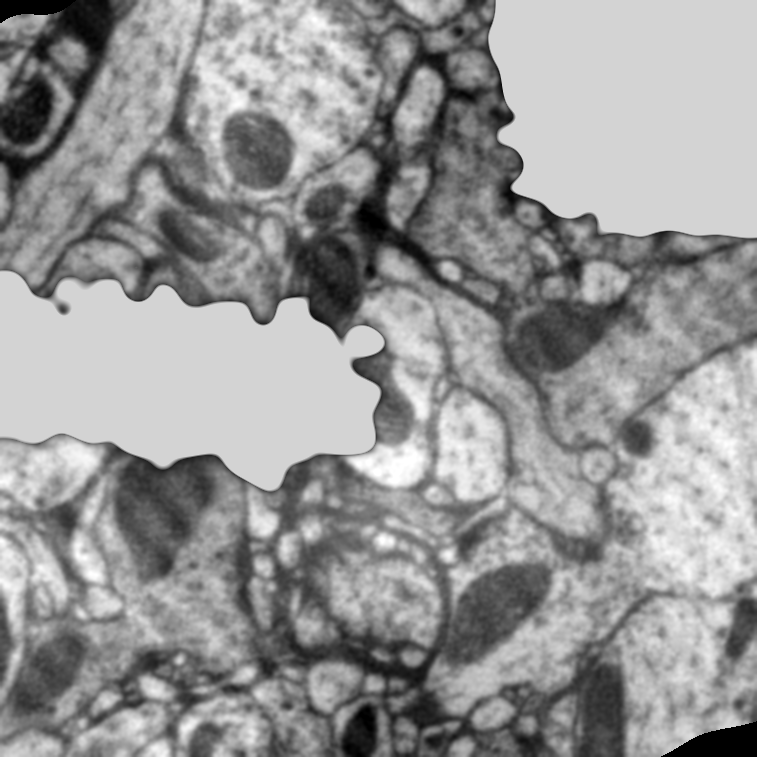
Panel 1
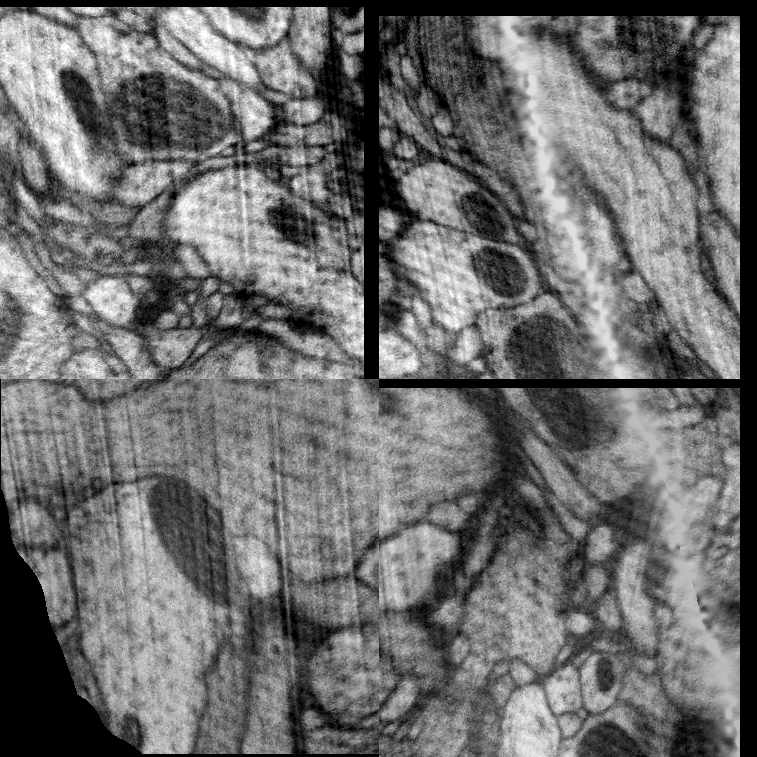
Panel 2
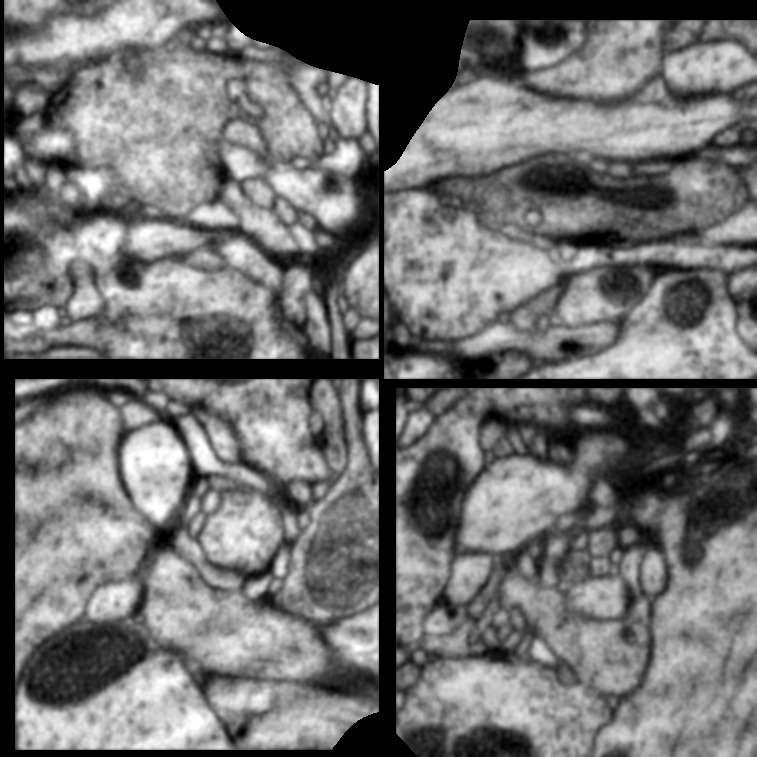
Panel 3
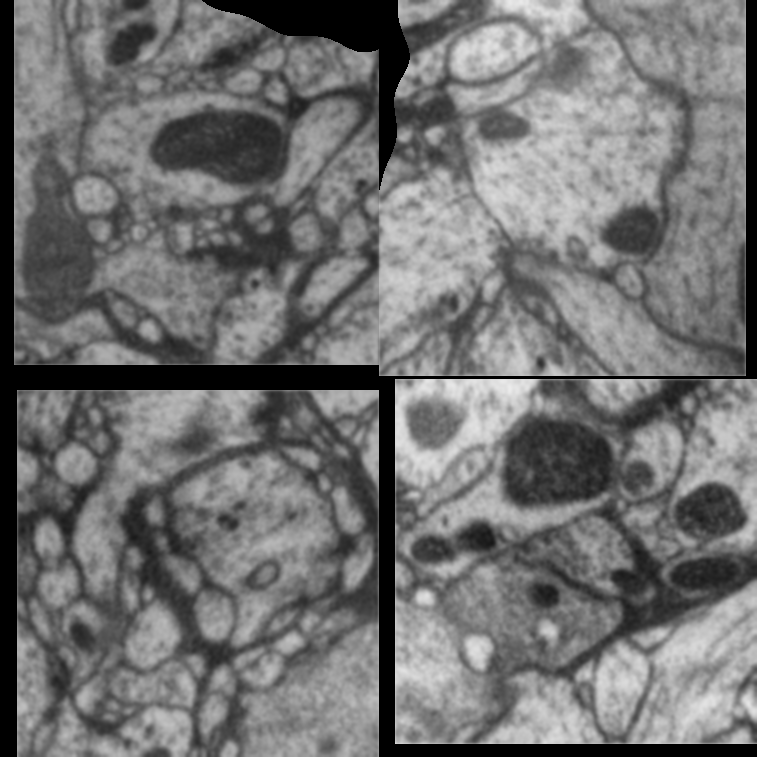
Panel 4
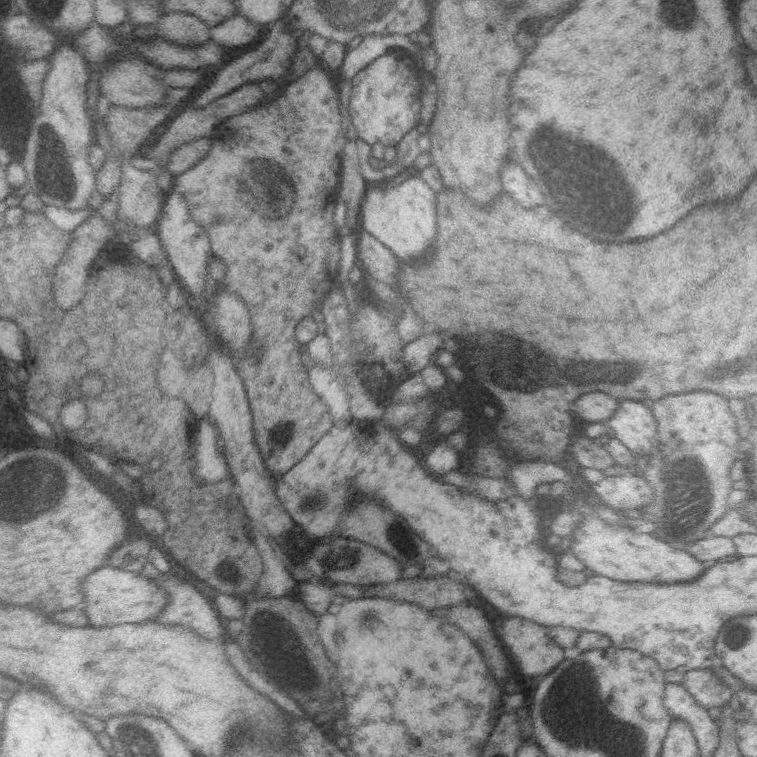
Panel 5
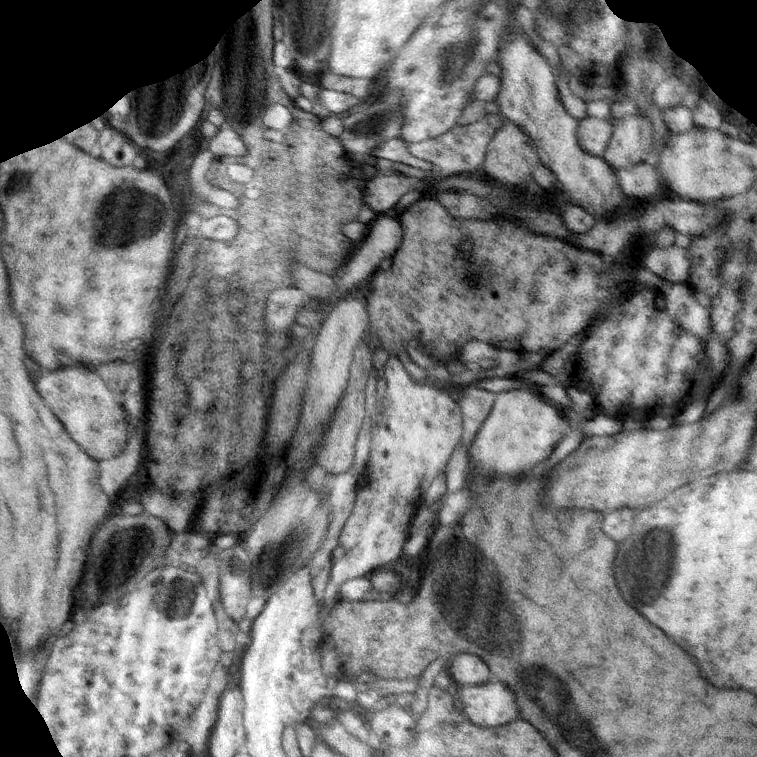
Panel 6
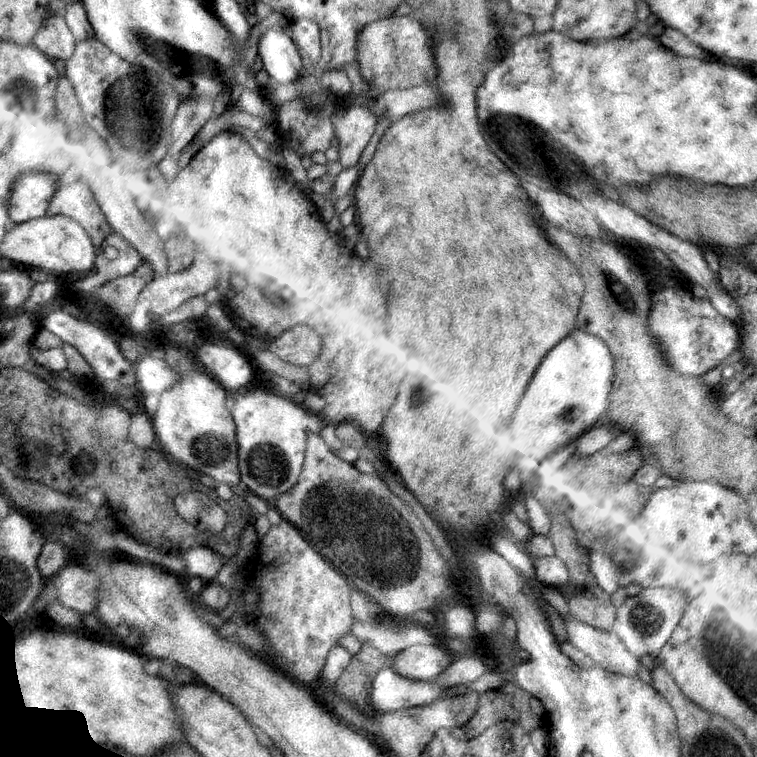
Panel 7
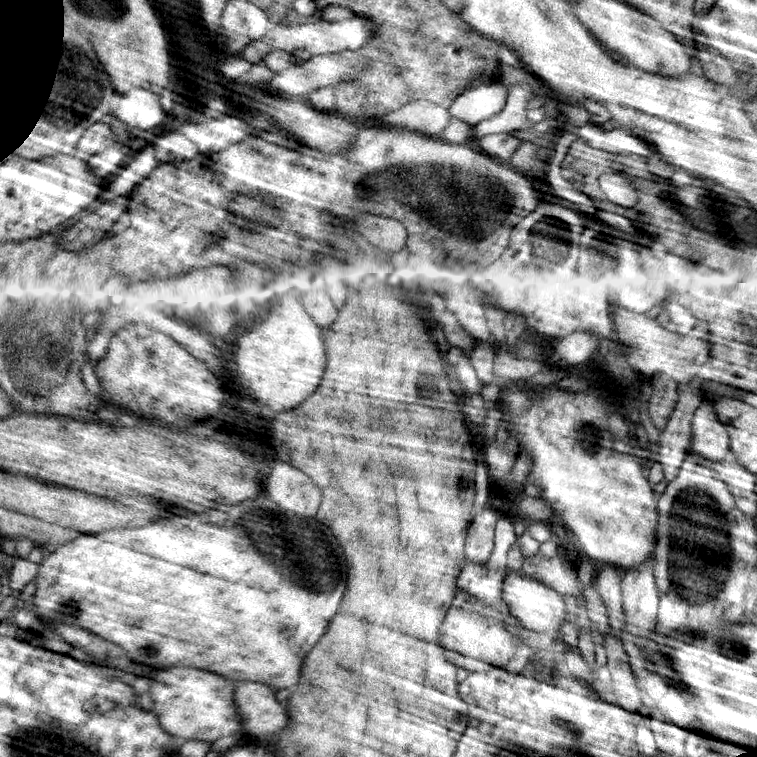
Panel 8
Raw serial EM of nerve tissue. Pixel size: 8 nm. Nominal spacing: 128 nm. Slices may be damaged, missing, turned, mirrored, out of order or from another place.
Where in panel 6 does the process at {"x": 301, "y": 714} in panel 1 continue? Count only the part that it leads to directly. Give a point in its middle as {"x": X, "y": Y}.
{"x": 457, "y": 151}

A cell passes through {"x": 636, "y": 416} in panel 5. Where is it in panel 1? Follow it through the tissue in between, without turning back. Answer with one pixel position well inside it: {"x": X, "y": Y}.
{"x": 600, "y": 282}

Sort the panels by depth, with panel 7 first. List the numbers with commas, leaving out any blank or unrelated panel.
7, 2, 8, 3, 5, 6, 4, 1

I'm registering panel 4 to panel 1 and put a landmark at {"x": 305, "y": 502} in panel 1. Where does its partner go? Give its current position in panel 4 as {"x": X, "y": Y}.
{"x": 363, "y": 561}

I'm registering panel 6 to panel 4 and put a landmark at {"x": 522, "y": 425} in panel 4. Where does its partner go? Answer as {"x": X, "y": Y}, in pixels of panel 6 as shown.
{"x": 328, "y": 531}

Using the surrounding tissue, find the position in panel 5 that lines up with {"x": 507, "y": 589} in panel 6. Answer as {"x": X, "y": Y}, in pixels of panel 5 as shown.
{"x": 541, "y": 329}

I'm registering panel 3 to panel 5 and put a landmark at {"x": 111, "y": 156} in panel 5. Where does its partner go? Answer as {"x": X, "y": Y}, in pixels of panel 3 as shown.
{"x": 315, "y": 241}

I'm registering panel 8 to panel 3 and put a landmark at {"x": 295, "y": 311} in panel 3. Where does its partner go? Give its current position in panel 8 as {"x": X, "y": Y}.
{"x": 195, "y": 147}

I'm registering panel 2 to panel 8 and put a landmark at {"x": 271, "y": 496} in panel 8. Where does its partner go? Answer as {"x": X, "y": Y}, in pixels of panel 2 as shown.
{"x": 257, "y": 594}

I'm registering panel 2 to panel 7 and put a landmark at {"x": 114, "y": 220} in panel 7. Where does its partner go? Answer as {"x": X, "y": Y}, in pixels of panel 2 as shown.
{"x": 283, "y": 94}

